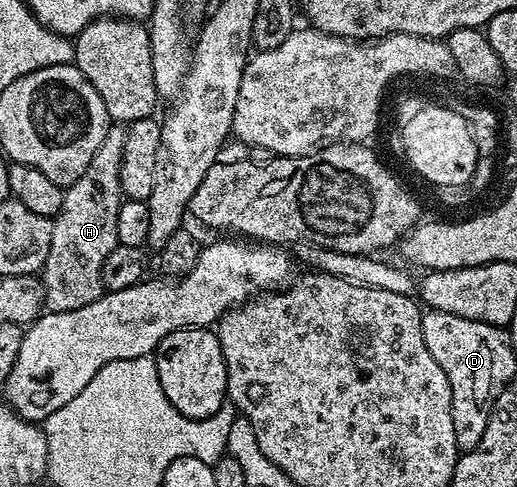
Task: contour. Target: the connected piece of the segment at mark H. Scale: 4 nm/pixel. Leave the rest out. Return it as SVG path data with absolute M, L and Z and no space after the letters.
M109 124L102 147L94 151L90 167L78 175L73 185L64 189L62 207L56 212L50 235L50 255L38 276L44 286L44 309L50 313L74 311L94 303L105 292L102 283L102 263L118 244L118 207L125 200L120 190L122 151L126 143L123 124Z

